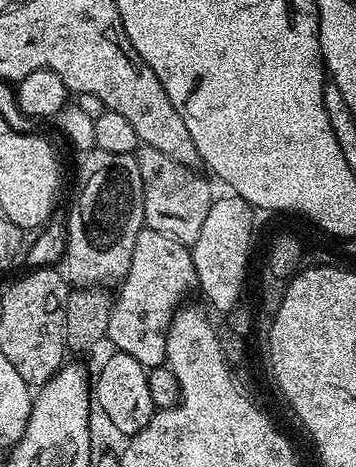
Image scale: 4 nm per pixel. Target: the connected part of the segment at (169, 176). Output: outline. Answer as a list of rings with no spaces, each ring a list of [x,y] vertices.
[[[138,145],[135,157],[139,164],[139,176],[143,176],[145,226],[191,248],[195,240],[199,240],[207,212],[211,212],[211,204],[215,201],[215,193],[209,187],[208,180],[197,174],[201,172],[194,167],[171,160],[171,156],[159,152],[159,148]]]

